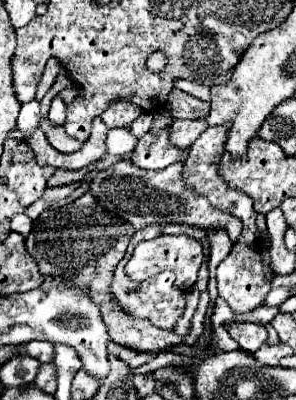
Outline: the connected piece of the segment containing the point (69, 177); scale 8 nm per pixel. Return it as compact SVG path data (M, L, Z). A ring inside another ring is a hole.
M92 166L82 168L82 170L76 170L76 172L56 170L56 174L48 180L48 186L56 188L56 186L64 186L64 184L74 184L74 182L80 182L80 180L84 180L84 176L86 176L90 170L92 170Z

